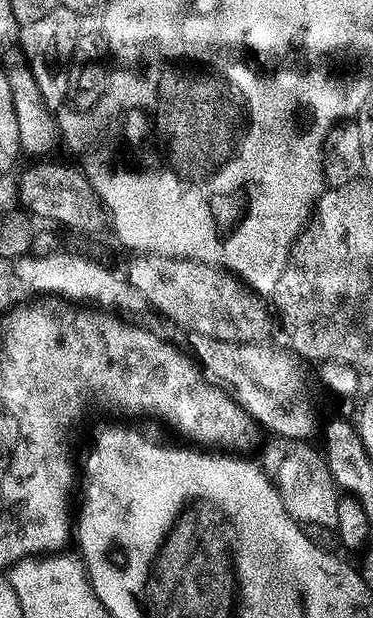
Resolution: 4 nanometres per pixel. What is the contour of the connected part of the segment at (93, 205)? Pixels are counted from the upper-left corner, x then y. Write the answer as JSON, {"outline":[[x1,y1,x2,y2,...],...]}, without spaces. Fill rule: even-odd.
{"outline":[[53,160,36,161,39,163,22,172,21,179,17,182,17,194,22,202,20,205,38,219,51,218,83,234,101,234,104,230,108,231,111,226,109,212,101,203,95,188,91,188,91,184,85,179,84,173,76,165,63,166,59,162,49,161]]}

